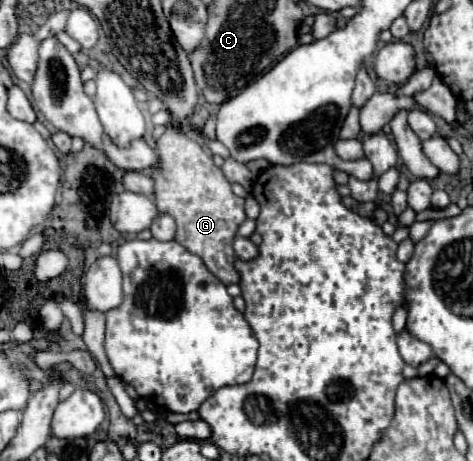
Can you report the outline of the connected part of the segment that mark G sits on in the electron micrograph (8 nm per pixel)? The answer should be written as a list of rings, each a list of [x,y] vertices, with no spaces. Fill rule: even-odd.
[[[170,128],[164,136],[158,138],[156,152],[160,156],[160,164],[152,168],[154,178],[154,200],[160,212],[170,214],[176,220],[178,232],[176,242],[186,246],[192,254],[200,256],[208,270],[228,284],[238,284],[240,274],[234,270],[234,248],[232,242],[236,238],[238,226],[246,220],[244,200],[234,196],[230,182],[224,178],[222,170],[212,162],[212,156],[202,148],[200,142],[186,136],[184,132],[174,132]]]

